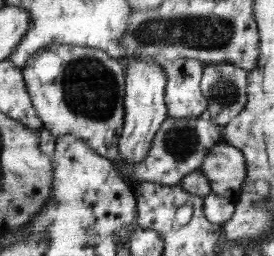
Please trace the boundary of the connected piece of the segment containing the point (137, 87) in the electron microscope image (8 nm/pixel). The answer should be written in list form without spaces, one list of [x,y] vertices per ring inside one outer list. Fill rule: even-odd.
[[[131,62],[127,68],[127,89],[124,92],[125,126],[124,134],[119,138],[119,150],[121,160],[129,162],[128,166],[141,164],[149,155],[153,146],[153,138],[157,130],[161,128],[163,121],[168,117],[167,100],[163,100],[163,94],[167,94],[168,76],[165,75],[161,63],[155,62]]]

